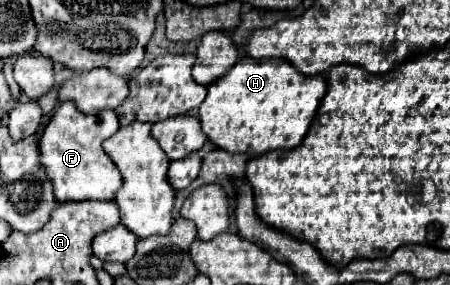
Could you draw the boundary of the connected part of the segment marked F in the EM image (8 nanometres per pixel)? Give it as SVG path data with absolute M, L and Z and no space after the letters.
M60 103L40 137L40 163L46 177L54 185L54 197L60 203L66 201L112 201L122 185L122 177L114 163L104 153L102 143L120 129L118 115L114 111L102 111L98 115L86 115L74 107L74 103Z

